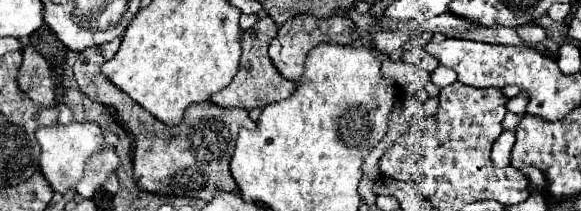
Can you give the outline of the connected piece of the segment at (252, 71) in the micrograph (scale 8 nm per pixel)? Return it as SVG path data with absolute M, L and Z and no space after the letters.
M260 18L250 30L246 30L242 34L242 58L240 58L240 68L234 76L234 80L228 84L228 88L222 88L220 92L210 96L210 102L216 106L226 106L226 108L264 108L272 102L280 102L286 100L294 94L296 90L296 82L286 80L282 74L278 74L278 70L272 66L270 56L268 56L268 44L272 42L272 38L276 36L278 26L274 24L274 20L268 18Z

